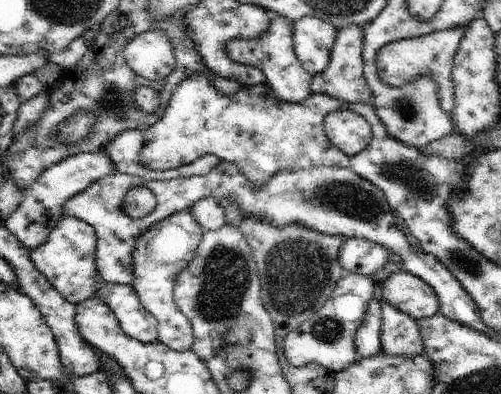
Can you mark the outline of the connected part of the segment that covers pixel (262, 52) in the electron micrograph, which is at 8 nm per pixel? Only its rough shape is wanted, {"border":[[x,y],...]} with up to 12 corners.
{"border":[[271,20],[257,40],[231,40],[227,58],[259,68],[289,104],[312,96],[295,56],[294,22]]}

